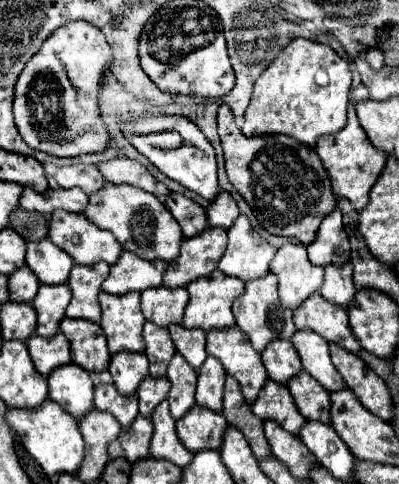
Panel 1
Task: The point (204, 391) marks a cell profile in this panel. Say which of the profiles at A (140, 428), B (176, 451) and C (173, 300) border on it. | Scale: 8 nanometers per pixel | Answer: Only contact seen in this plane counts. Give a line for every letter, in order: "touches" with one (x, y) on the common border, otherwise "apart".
A: apart
B: apart
C: apart

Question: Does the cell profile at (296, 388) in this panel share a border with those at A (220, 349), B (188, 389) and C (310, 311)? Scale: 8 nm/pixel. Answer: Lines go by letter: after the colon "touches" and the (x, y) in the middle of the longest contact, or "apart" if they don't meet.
A: apart
B: apart
C: apart

